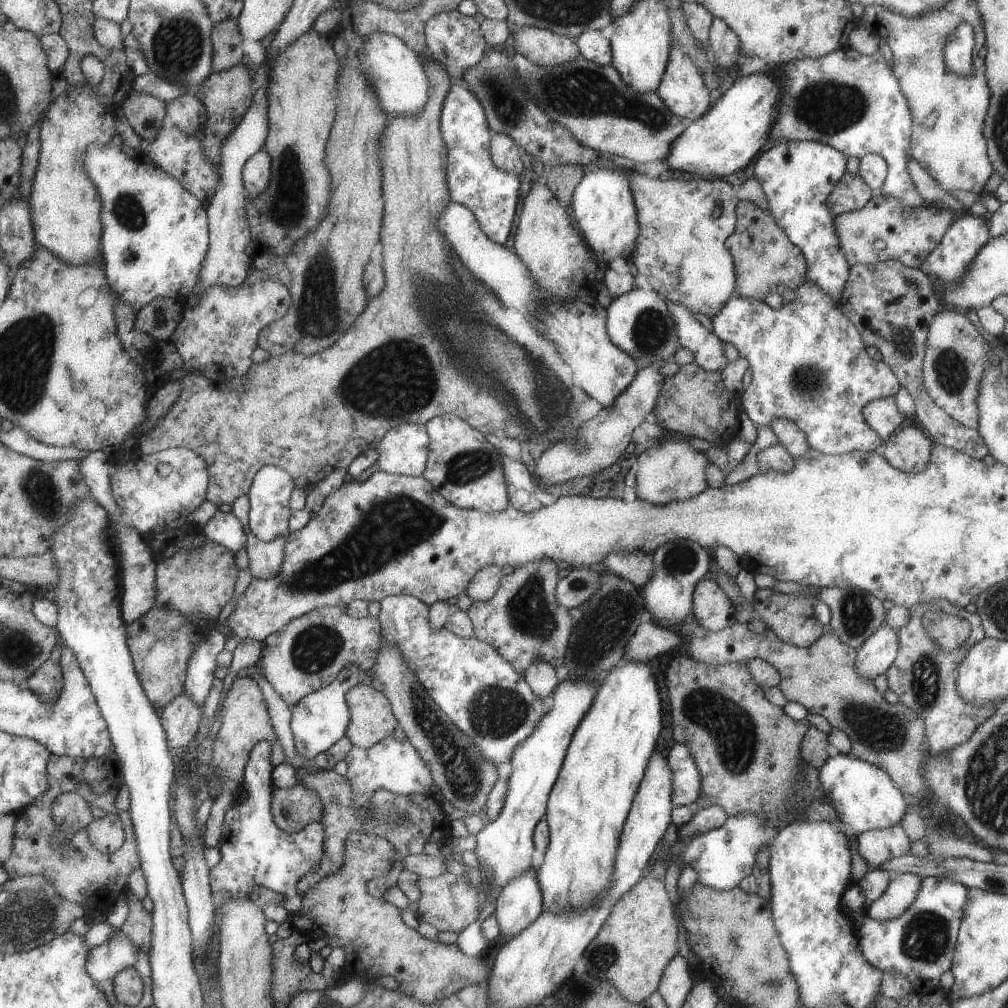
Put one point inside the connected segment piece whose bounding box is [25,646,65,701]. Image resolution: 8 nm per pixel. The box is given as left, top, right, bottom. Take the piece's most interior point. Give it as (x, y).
(48, 681)

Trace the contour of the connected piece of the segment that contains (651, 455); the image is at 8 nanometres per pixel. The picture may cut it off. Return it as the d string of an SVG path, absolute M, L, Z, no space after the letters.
M685 437L658 439L659 444L645 448L641 454L636 456L639 466L636 473L635 496L647 504L653 506L665 506L669 502L679 502L694 498L706 491L703 470L707 466L708 459L689 446Z

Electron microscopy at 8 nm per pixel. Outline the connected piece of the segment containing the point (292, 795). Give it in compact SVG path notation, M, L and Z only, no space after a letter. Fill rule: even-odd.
M304 785L272 788L272 818L284 832L295 833L323 816L323 805L317 794Z

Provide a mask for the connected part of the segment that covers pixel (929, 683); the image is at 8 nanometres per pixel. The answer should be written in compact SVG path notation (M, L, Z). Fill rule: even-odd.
M943 598L917 603L909 610L908 622L897 632L899 651L896 659L884 674L887 677L888 689L899 697L899 703L921 718L929 754L943 758L945 752L949 752L952 747L964 744L965 740L968 740L973 732L993 714L997 704L1000 704L993 702L983 706L979 704L971 706L959 698L956 690L956 669L960 667L959 660L963 658L964 652L985 637L984 630L977 614L967 614L965 609L958 609ZM935 610L965 619L971 625L971 634L961 647L947 651L929 638L927 630L923 627L923 615L927 611Z

